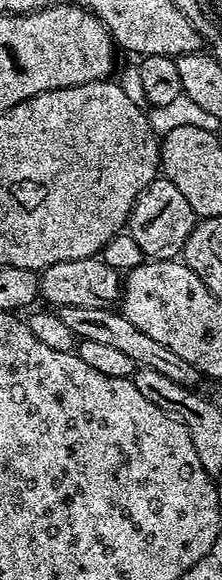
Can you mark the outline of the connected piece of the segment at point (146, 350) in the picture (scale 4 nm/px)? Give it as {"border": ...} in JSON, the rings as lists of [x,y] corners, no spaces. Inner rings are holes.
{"border":[[[63,307],[57,309],[56,313],[59,319],[63,319],[64,325],[73,332],[74,338],[115,347],[120,353],[128,355],[134,366],[159,371],[159,375],[167,375],[167,379],[171,379],[171,383],[179,383],[188,389],[197,389],[200,381],[203,381],[203,374],[191,363],[187,363],[187,359],[179,359],[179,355],[175,355],[175,351],[162,347],[157,340],[143,335],[143,331],[139,331],[135,327],[135,323],[131,323],[131,319],[124,317],[116,308]]]}

